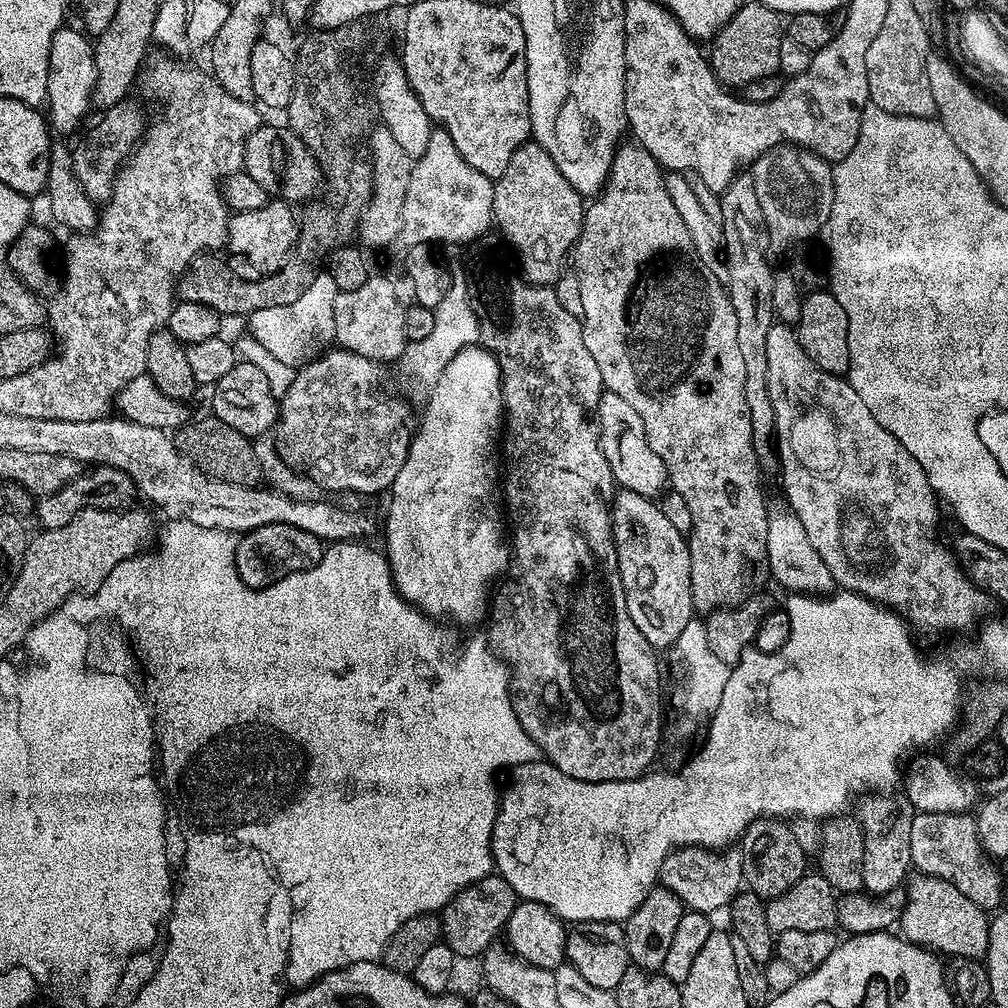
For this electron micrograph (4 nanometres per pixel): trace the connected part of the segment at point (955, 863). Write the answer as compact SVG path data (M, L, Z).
M916 812L910 822L910 858L917 873L949 880L985 912L995 913L1003 905L1004 880L980 844L977 821L971 815Z

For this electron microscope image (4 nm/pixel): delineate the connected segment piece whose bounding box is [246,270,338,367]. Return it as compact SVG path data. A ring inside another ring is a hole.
M326 270L310 284L305 294L287 306L274 306L265 310L255 311L246 324L251 334L276 361L286 366L300 366L315 357L317 353L314 339L319 338L331 343L335 339L334 330L334 298L337 297L337 283Z

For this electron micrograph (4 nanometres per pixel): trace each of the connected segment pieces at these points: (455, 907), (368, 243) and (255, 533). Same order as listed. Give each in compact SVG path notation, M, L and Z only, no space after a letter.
M493 874L466 886L439 913L440 935L442 943L458 958L464 956L483 957L487 948L493 947L496 935L503 933L508 926L508 919L514 914L518 897L510 882L500 875Z
M373 127L370 133L370 148L371 144L372 195L363 205L364 213L360 216L360 224L358 220L358 240L361 240L359 243L365 249L387 249L400 229L402 206L406 202L406 188L410 186L414 160L406 154L406 150L402 150L402 145L394 139L394 134L390 134L390 130L386 127Z
M285 524L258 526L239 537L236 545L236 569L244 584L253 586L277 584L284 576L305 572L318 566L318 562L322 562L324 557L325 547L325 541L306 530L298 530L298 526Z

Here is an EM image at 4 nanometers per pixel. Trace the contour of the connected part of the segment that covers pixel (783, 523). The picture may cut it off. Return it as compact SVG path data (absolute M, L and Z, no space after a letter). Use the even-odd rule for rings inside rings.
M787 506L768 509L768 529L766 530L766 568L772 571L772 576L785 588L788 594L811 594L821 598L837 591L836 580L822 562L818 550L810 542L806 534L806 526L796 517L795 512Z

